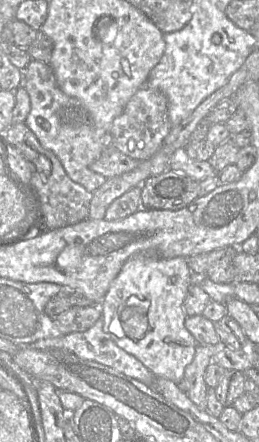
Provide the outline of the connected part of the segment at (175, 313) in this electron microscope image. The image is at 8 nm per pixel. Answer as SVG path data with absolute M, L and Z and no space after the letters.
M146 254L131 257L111 282L101 302L104 318L103 331L121 349L137 358L155 377L162 377L178 384L184 379L185 368L193 361L197 342L186 329L185 297L191 284L191 270L185 257L156 258Z

